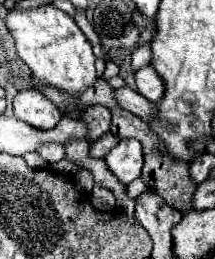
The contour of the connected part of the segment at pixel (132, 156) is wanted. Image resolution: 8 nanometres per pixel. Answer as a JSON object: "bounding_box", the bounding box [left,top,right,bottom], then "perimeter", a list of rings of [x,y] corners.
{"bounding_box":[104,139,144,185],"perimeter":[[[122,139],[106,157],[104,157],[108,169],[118,177],[120,183],[128,185],[136,177],[140,177],[140,171],[144,167],[144,153],[142,145],[136,139]]]}

